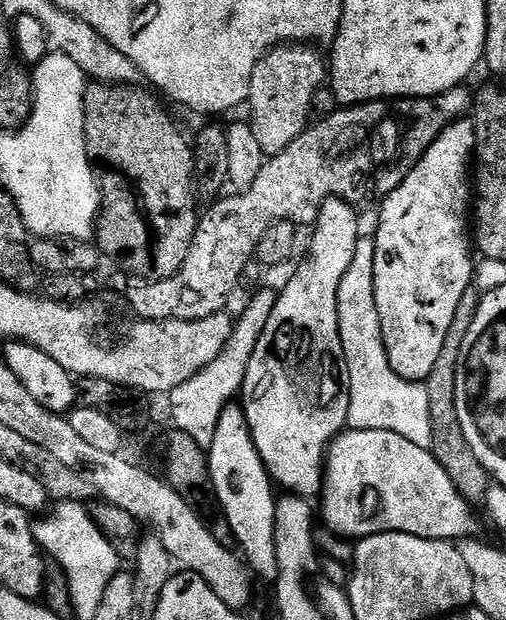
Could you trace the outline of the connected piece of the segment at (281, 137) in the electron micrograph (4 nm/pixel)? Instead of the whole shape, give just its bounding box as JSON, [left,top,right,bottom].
[246,46,326,157]

